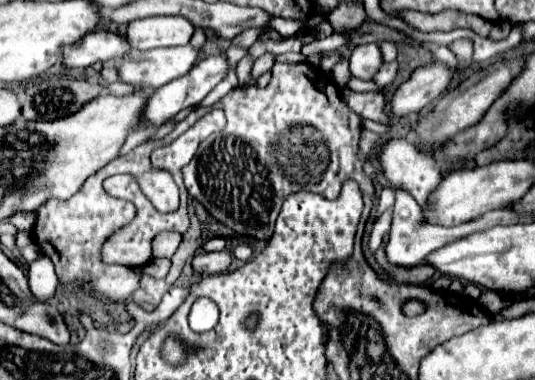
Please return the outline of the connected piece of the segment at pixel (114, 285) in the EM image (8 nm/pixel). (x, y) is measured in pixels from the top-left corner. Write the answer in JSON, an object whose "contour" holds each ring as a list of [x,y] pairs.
{"contour":[[[128,154],[108,162],[100,172],[92,174],[72,198],[46,202],[38,210],[38,222],[34,226],[36,242],[42,248],[42,252],[52,258],[60,282],[76,286],[78,282],[84,282],[102,296],[106,296],[110,302],[126,300],[139,287],[142,272],[140,268],[135,271],[132,267],[141,267],[151,260],[151,258],[116,258],[116,254],[112,254],[112,264],[122,265],[120,262],[128,262],[127,267],[131,268],[116,268],[100,262],[100,248],[112,234],[112,230],[118,230],[120,226],[126,226],[132,220],[132,204],[108,196],[106,190],[102,188],[102,182],[108,176],[124,172],[128,172]]]}

